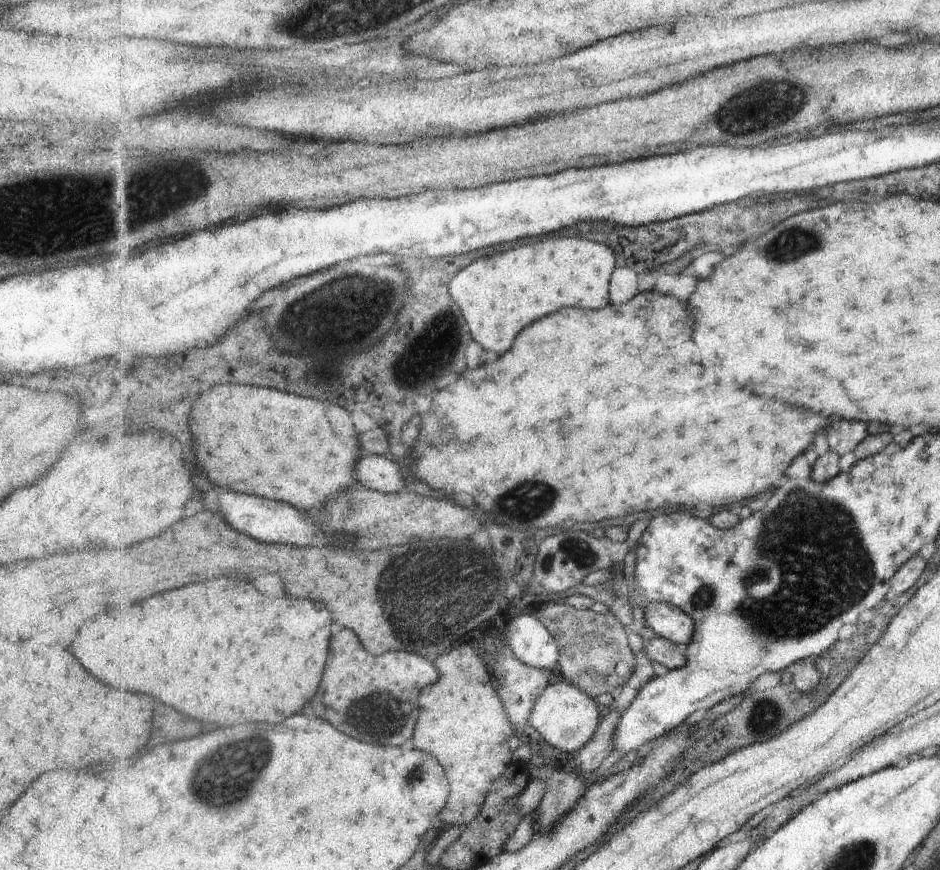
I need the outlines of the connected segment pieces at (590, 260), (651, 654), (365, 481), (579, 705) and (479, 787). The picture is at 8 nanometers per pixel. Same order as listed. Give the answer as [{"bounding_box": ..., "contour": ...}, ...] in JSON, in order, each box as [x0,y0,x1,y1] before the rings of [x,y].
[{"bounding_box":[447,237,617,352],"contour":[[[577,237],[523,242],[503,254],[481,257],[447,286],[459,305],[473,340],[493,352],[511,350],[517,334],[529,324],[565,307],[602,309],[610,303],[611,274],[617,258],[609,246]]]},{"bounding_box":[644,634,689,672],"contour":[[[649,634],[644,644],[644,653],[653,661],[663,664],[672,672],[685,670],[689,664],[689,653],[681,654],[679,646],[661,635]]]},{"bounding_box":[354,453,405,494],"contour":[[[364,453],[356,462],[354,471],[359,486],[385,494],[405,490],[401,470],[386,455]]]},{"bounding_box":[530,679,605,754],"contour":[[[563,679],[549,685],[538,698],[530,714],[530,724],[549,745],[575,754],[594,738],[604,714],[605,710],[591,695]]]},{"bounding_box":[415,646,517,826],"contour":[[[459,646],[435,660],[441,676],[439,682],[427,686],[419,696],[421,716],[415,728],[415,746],[439,758],[450,779],[451,802],[439,814],[451,826],[471,824],[484,806],[475,806],[471,798],[485,798],[491,784],[498,781],[511,765],[507,740],[517,735],[506,706],[501,702],[493,677],[483,658],[473,646]]]}]

